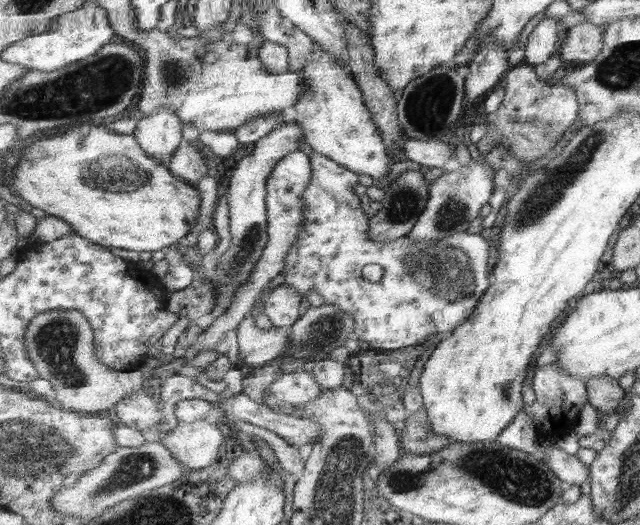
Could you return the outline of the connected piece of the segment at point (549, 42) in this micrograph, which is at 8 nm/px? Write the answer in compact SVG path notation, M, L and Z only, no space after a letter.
M544 17L528 36L522 63L531 65L543 64L555 52L559 54L557 42L564 39L567 29L557 19Z

